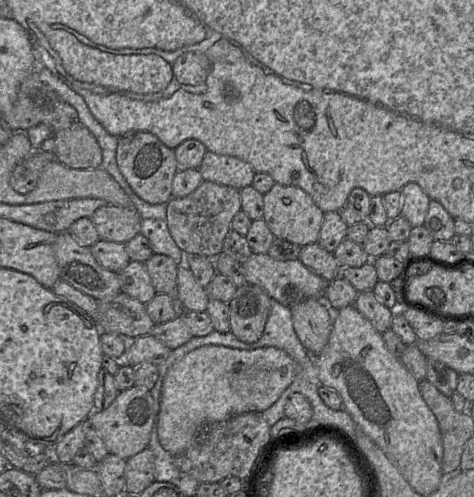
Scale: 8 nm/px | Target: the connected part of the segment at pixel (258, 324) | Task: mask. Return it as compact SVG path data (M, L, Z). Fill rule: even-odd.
M245 284L229 301L230 331L244 343L258 341L268 320L272 298L260 287Z

